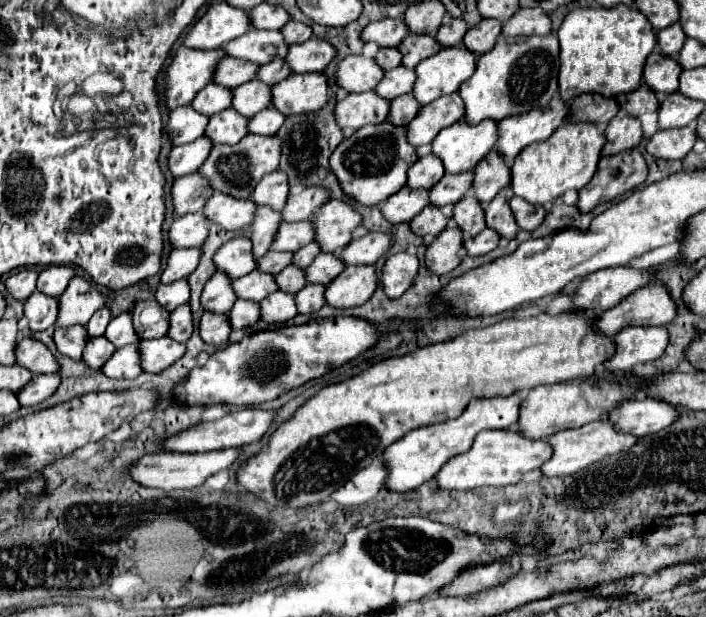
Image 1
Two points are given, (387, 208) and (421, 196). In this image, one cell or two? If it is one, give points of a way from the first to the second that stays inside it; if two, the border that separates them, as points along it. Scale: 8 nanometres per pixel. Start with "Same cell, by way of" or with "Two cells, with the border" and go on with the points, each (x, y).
Same cell, by way of (403, 214)

